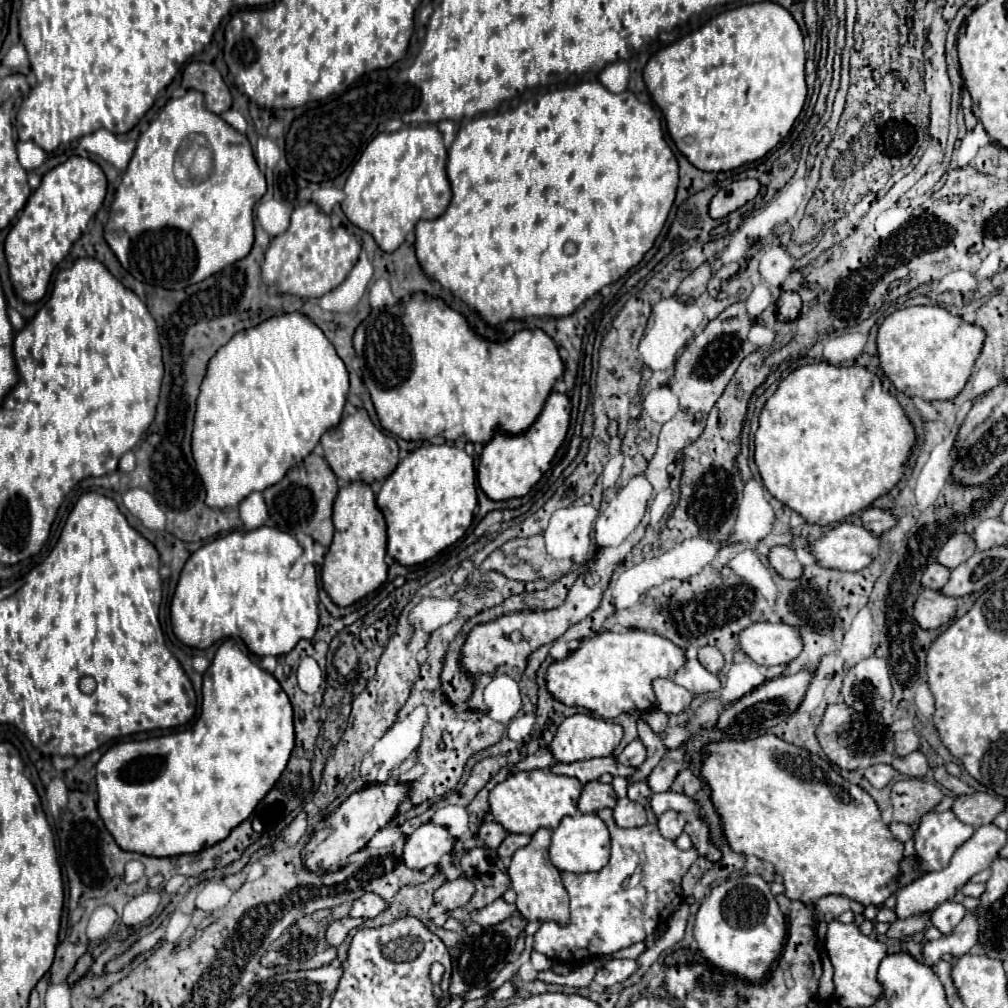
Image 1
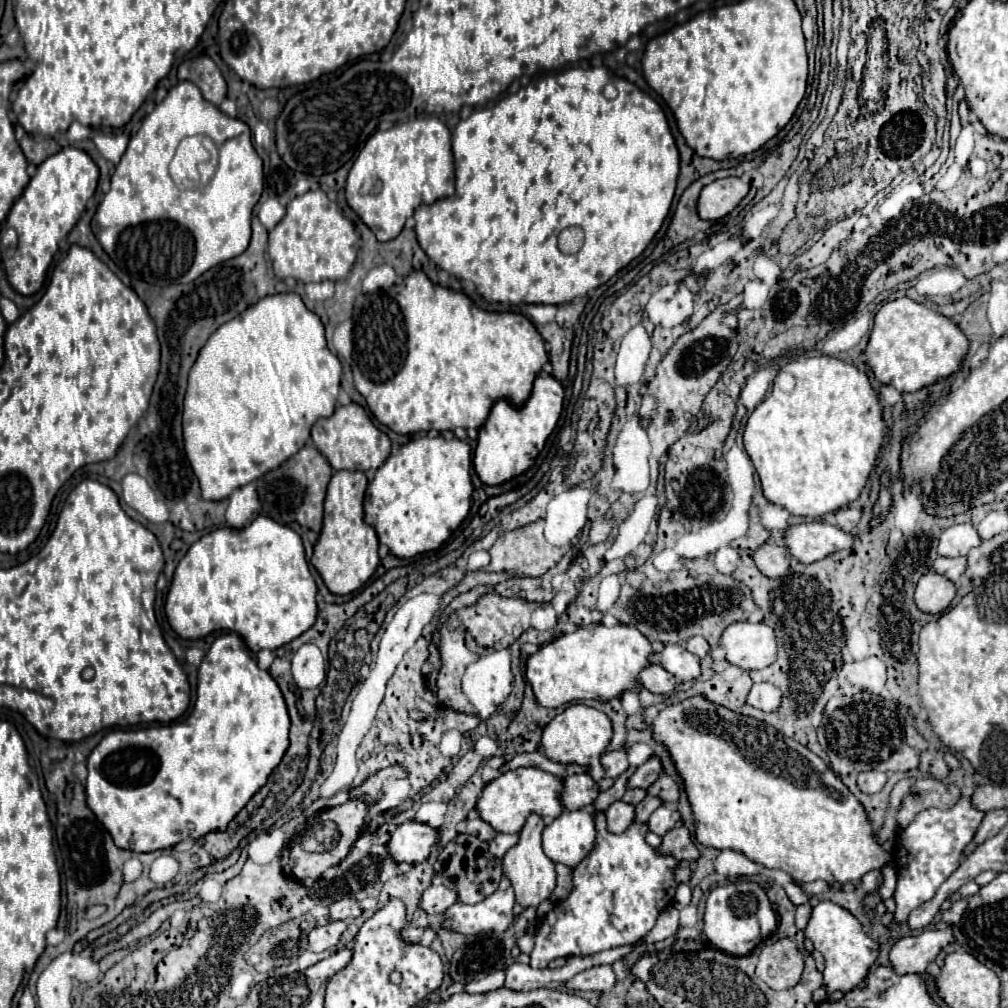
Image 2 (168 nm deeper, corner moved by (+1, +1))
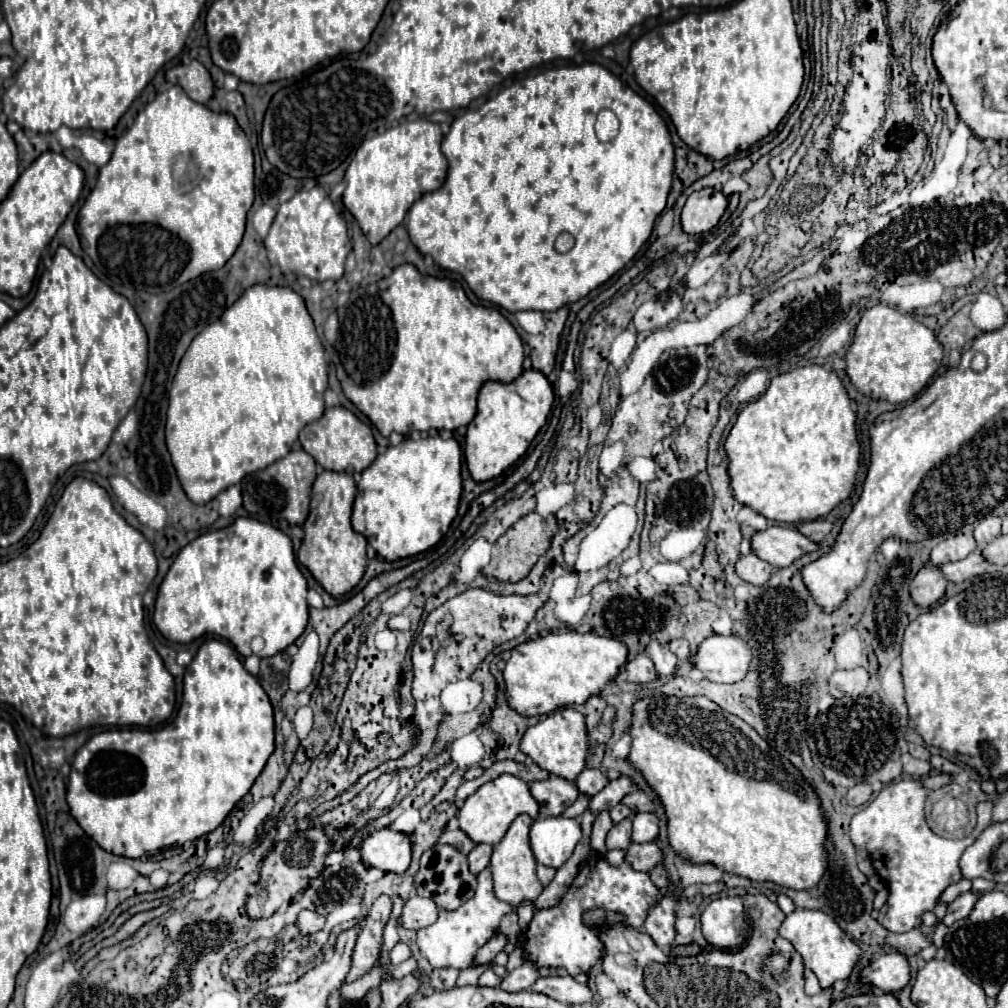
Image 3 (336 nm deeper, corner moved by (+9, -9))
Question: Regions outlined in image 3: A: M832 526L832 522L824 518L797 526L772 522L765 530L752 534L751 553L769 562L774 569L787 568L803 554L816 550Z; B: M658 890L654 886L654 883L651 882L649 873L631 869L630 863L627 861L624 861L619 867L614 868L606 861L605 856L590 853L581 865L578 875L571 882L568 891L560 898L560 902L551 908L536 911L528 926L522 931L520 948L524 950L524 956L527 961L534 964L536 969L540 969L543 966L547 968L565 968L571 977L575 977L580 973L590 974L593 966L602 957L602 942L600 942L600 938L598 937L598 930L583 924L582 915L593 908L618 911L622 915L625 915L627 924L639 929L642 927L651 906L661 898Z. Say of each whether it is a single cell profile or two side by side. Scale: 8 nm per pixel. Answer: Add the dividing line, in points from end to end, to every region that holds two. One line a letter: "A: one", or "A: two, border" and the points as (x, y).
A: two, border (796, 526), (801, 533), (818, 543)
B: one

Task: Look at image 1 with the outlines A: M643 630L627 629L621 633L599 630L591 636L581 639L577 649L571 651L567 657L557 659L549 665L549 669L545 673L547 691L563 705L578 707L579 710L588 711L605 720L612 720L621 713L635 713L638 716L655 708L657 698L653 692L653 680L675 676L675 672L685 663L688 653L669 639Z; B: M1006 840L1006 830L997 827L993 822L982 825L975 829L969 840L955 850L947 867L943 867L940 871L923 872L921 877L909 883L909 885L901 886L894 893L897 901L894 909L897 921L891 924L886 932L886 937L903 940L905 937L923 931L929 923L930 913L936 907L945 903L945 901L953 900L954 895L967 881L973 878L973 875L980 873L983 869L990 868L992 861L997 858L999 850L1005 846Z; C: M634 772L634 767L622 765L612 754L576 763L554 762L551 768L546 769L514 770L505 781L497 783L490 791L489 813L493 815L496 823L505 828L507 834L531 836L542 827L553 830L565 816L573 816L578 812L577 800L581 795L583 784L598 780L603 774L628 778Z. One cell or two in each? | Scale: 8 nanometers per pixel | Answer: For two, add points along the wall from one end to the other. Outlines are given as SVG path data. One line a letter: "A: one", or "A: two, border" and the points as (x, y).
A: one
B: two, border (929, 914), (927, 912), (916, 912), (905, 918), (897, 918)
C: two, border (550, 768), (556, 774), (574, 776), (582, 784)

